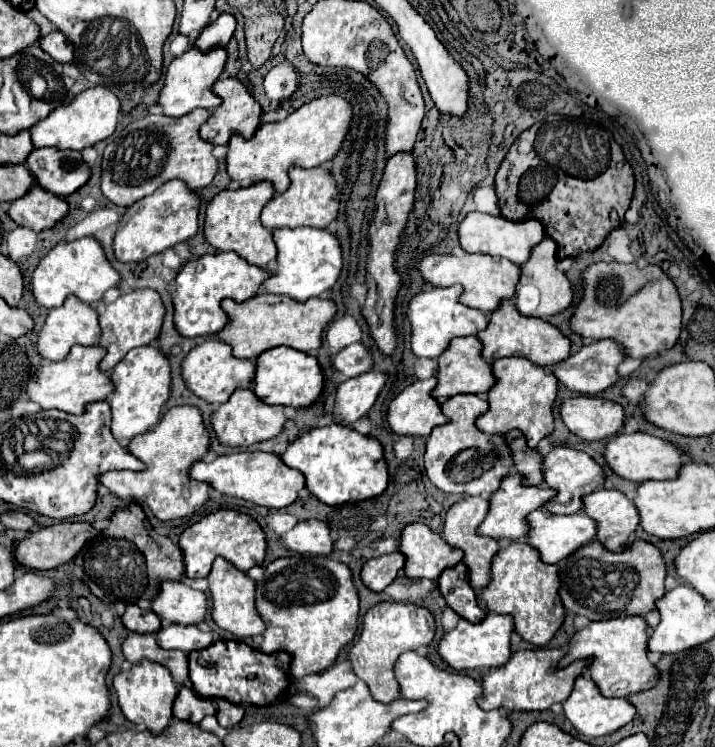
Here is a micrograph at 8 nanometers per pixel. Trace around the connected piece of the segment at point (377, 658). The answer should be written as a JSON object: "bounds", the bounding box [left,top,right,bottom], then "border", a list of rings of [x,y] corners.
{"bounds":[348,602,436,702],"border":[[[380,602],[374,608],[370,608],[364,616],[360,638],[350,648],[348,656],[354,668],[354,674],[364,680],[378,702],[392,702],[400,698],[400,684],[394,676],[396,658],[406,650],[418,650],[422,646],[428,646],[436,636],[436,624],[434,616],[428,608],[402,604],[402,602]]]}

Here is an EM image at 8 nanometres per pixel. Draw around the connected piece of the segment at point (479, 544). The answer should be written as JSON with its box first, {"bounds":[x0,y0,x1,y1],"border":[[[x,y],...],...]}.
{"bounds":[444,496,500,590],"border":[[[468,496],[468,498],[462,498],[460,502],[456,502],[448,514],[446,514],[446,524],[444,524],[444,540],[450,544],[450,546],[456,546],[456,548],[462,548],[464,550],[464,562],[466,566],[470,568],[470,584],[478,590],[484,590],[488,586],[488,580],[490,580],[490,568],[492,568],[492,558],[496,556],[496,552],[500,550],[498,546],[498,540],[494,538],[484,538],[480,534],[476,534],[476,528],[480,526],[480,522],[486,518],[488,514],[488,498],[482,498],[482,496]]]}

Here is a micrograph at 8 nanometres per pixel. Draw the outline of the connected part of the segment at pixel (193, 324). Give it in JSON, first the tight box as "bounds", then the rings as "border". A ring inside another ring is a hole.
{"bounds":[172,252,272,338],"border":[[[216,252],[200,256],[196,262],[186,262],[178,272],[178,290],[172,294],[174,300],[174,324],[182,336],[198,338],[220,332],[228,322],[228,314],[222,310],[220,302],[232,298],[234,302],[246,302],[258,294],[264,278],[270,278],[272,270],[250,266],[244,258],[234,252]]]}

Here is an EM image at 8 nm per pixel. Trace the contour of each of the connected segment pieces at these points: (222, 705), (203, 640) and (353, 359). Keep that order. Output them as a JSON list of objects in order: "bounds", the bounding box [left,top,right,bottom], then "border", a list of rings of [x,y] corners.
[{"bounds":[216,698,244,728],"border":[[[224,698],[216,700],[216,708],[218,708],[218,712],[216,712],[218,724],[224,726],[224,728],[238,724],[242,720],[242,716],[244,716],[244,706],[232,704],[232,702],[224,700]]]},{"bounds":[158,624,214,652],"border":[[[166,624],[158,634],[158,644],[166,650],[176,648],[184,652],[204,650],[214,644],[212,632],[202,632],[198,626],[182,626],[182,624]]]},{"bounds":[332,342,374,378],"border":[[[362,342],[346,346],[344,350],[340,350],[338,354],[332,356],[332,362],[334,362],[334,368],[340,374],[344,374],[346,378],[354,378],[354,376],[364,374],[374,368],[372,350]]]}]

